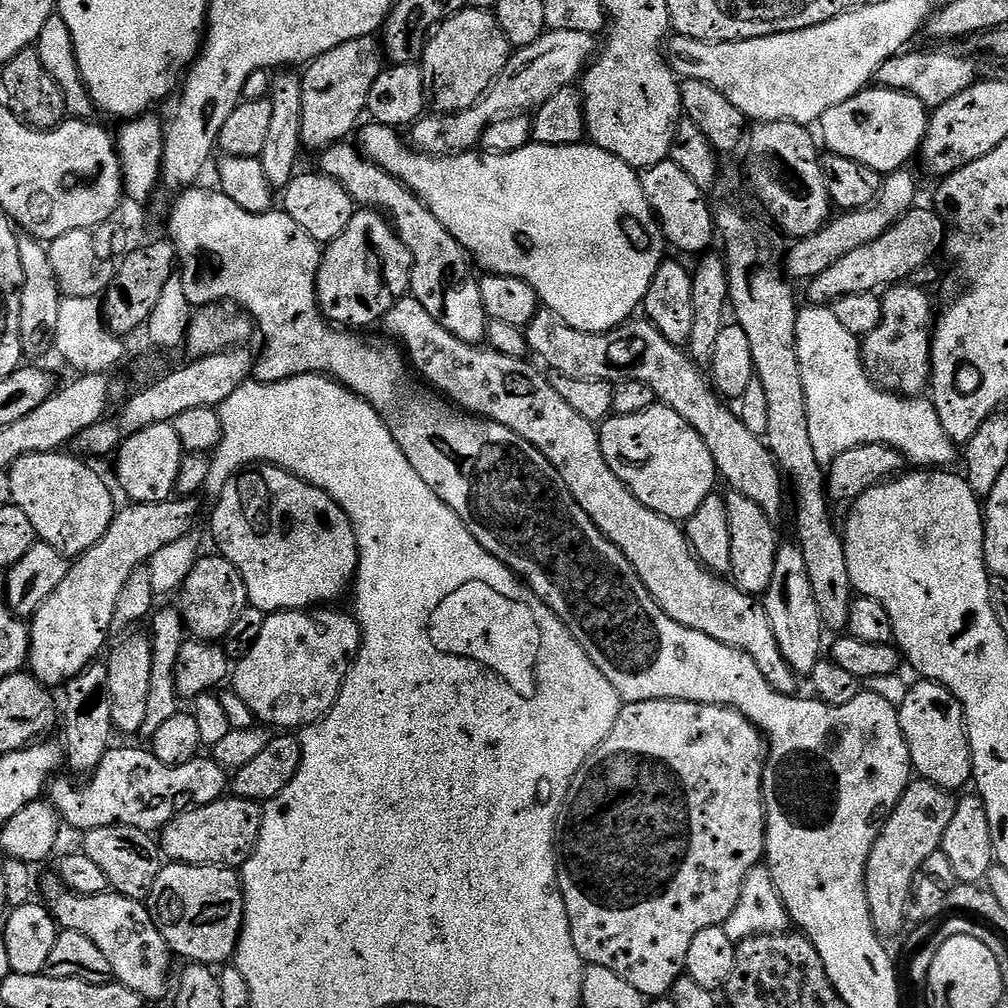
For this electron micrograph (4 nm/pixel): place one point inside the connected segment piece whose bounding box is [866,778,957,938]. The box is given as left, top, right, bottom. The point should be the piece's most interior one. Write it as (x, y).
(914, 830)

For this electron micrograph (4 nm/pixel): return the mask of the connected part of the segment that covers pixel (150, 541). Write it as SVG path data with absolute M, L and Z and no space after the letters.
M173 498L153 504L129 503L128 508L121 507L117 511L116 517L110 522L110 530L100 539L99 544L75 557L58 590L54 590L54 594L46 598L46 602L30 620L27 667L41 684L52 690L59 689L73 680L79 672L86 670L99 657L96 655L100 651L105 651L104 643L108 640L108 632L113 631L114 606L118 606L118 593L122 586L126 586L126 578L130 578L136 568L158 554L162 546L170 546L170 542L178 542L193 531L196 515L200 512L200 504L196 500L199 499Z

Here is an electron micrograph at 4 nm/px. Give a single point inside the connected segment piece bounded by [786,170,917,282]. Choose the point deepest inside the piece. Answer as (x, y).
(811, 254)

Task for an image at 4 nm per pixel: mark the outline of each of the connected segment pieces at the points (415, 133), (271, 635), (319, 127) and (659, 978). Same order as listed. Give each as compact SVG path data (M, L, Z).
M558 30L547 31L538 42L530 46L513 51L508 58L508 64L502 70L502 74L493 83L492 88L480 101L472 108L467 108L461 112L449 112L447 114L428 114L411 125L410 140L421 152L427 152L430 156L454 156L461 152L471 152L479 145L480 139L484 137L484 132L494 122L507 120L509 116L518 116L531 113L540 105L547 102L558 90L571 88L583 77L587 67L592 63L598 52L598 42L596 36L591 36L578 30Z
M324 606L315 613L316 620L304 610L295 612L273 612L265 615L264 625L262 626L262 634L258 634L258 642L254 642L254 646L248 651L245 656L235 661L234 667L230 672L230 688L238 694L238 698L242 698L242 702L246 702L246 706L250 706L250 710L255 714L257 721L261 725L271 726L276 730L303 730L317 724L323 716L328 715L328 711L334 706L334 702L338 698L338 694L342 690L342 682L346 678L348 669L352 666L352 661L355 660L358 650L360 649L360 624L356 621L355 615L351 611L339 612L336 606Z
M363 36L334 46L334 50L322 54L303 69L302 138L307 147L331 148L347 141L348 135L357 131L360 115L363 117L368 107L370 90L385 64L386 53L381 41L376 36Z
M647 700L646 702L625 703L618 714L618 722L614 722L614 730L598 747L594 754L590 754L588 761L578 770L578 774L572 779L570 790L564 799L564 805L560 808L560 815L556 826L556 877L560 883L560 889L566 902L566 914L570 918L570 938L574 938L574 950L578 950L580 959L588 966L606 966L606 970L614 970L618 978L626 978L634 990L638 990L646 998L664 998L672 991L672 987L685 975L686 954L690 954L690 946L694 938L701 930L718 928L724 925L726 918L734 914L734 906L738 906L738 898L742 894L742 882L746 874L750 874L752 868L757 867L764 860L764 843L766 842L766 810L764 809L764 763L768 760L768 745L763 732L755 728L738 710L723 708L720 704L699 704L698 702L686 702L685 700Z

